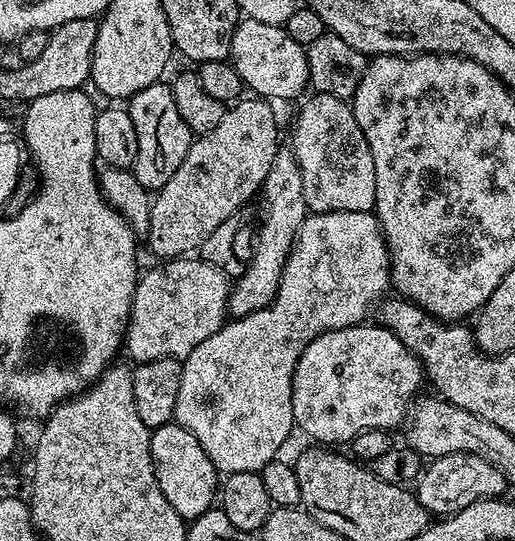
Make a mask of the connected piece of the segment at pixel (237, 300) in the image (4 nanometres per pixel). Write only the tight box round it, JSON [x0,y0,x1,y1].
[229,146,309,317]

